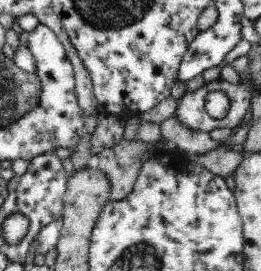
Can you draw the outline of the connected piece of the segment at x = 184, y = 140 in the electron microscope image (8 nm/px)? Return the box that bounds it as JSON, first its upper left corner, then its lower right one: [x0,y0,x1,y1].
[158,114,221,155]

